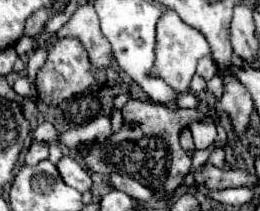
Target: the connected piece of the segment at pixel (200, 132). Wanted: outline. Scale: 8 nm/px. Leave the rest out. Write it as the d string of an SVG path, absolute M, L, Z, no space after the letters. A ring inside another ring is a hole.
M193 122L191 124L191 134L193 134L193 140L195 140L195 148L197 150L205 150L205 148L209 148L215 142L217 126L215 124Z

